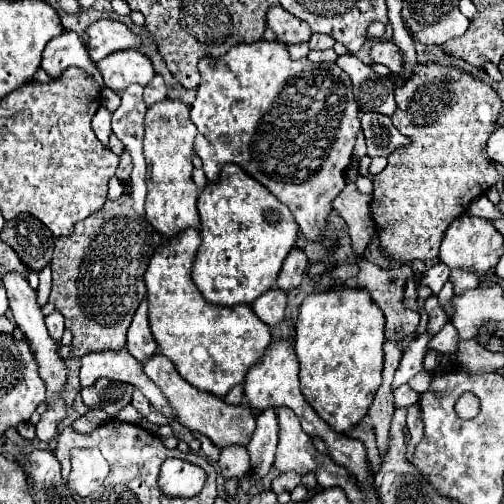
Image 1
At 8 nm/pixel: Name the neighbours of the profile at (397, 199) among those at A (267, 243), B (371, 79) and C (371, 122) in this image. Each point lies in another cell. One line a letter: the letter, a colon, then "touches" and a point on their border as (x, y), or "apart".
A: apart
B: touches (395, 101)
C: touches (401, 133)

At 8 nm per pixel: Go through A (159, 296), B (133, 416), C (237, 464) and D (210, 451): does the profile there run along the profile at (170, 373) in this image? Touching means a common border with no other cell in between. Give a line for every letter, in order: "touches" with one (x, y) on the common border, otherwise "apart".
A: touches (187, 380)
B: apart
C: touches (232, 445)
D: touches (207, 437)

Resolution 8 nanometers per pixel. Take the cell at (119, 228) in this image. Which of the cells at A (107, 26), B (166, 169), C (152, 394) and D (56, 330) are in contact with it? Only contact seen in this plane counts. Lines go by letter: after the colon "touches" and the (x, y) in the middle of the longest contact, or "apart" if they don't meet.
A: apart
B: touches (154, 227)
C: touches (102, 350)
D: touches (63, 317)

